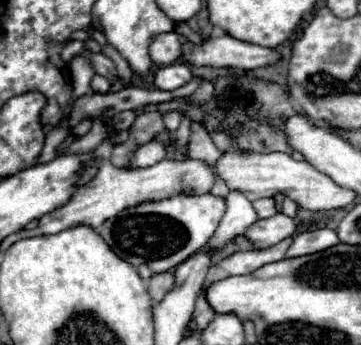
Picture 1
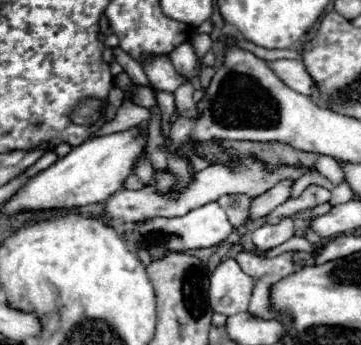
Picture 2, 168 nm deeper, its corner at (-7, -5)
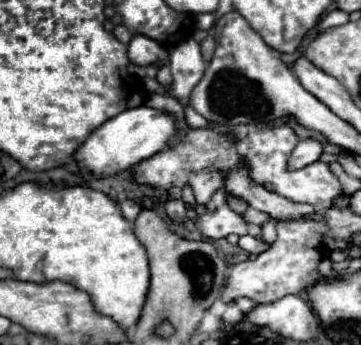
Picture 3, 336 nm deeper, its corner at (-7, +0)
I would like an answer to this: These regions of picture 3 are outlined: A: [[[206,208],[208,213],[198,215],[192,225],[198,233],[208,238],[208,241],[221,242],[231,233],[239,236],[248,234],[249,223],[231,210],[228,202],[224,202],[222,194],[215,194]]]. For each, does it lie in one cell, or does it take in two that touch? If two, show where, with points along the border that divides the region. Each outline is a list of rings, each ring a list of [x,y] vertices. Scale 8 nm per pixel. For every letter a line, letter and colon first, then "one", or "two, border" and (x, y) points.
A: one

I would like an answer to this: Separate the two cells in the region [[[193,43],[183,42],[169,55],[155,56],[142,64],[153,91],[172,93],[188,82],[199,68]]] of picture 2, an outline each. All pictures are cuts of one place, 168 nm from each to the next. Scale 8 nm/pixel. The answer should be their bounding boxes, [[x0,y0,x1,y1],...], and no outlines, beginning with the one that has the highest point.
[[168,41,199,80],[142,55,188,93]]

